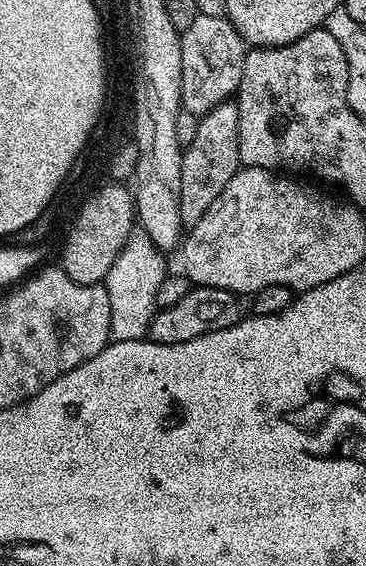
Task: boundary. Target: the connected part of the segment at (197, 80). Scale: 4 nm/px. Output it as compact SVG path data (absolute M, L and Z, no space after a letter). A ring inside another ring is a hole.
M198 16L179 38L181 42L182 111L204 116L217 105L230 101L239 91L241 70L249 51L239 31L226 16Z

